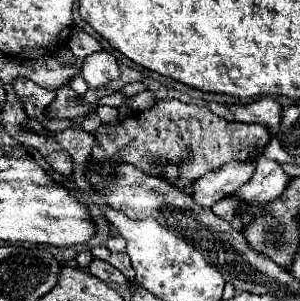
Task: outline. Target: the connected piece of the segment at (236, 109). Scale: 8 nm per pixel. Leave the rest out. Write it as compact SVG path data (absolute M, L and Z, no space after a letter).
M260 98L250 104L226 104L226 108L234 114L234 120L248 122L248 124L262 124L268 130L276 132L280 124L280 110L282 106L274 98Z

